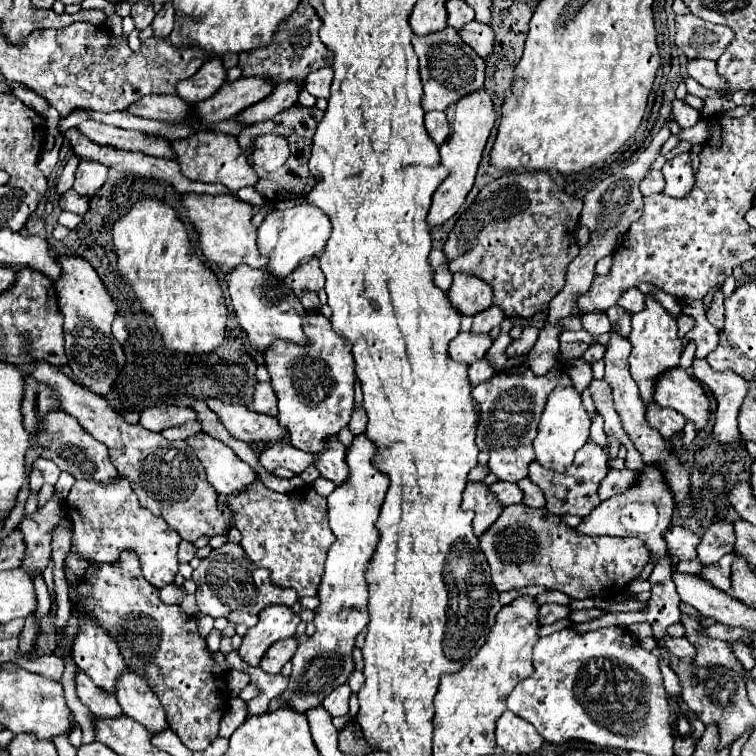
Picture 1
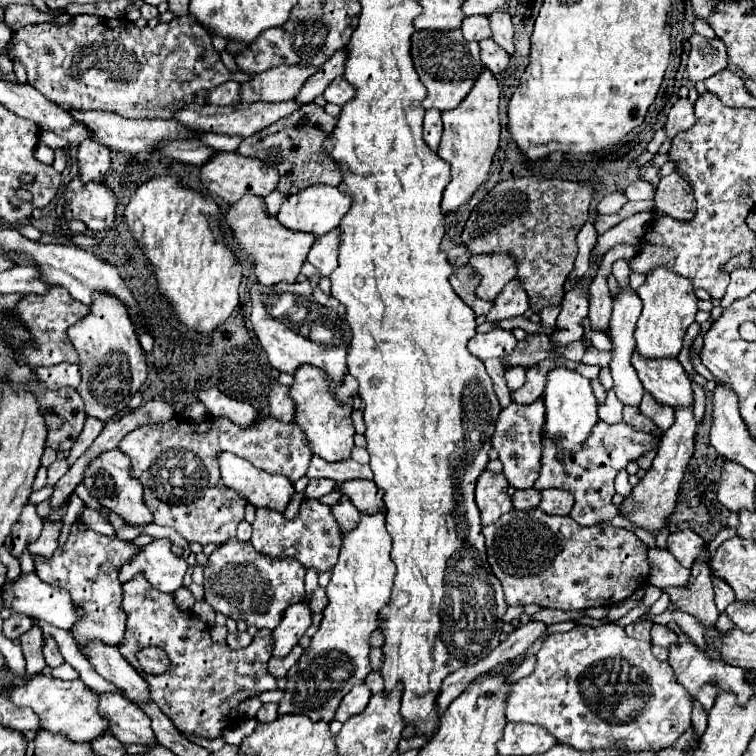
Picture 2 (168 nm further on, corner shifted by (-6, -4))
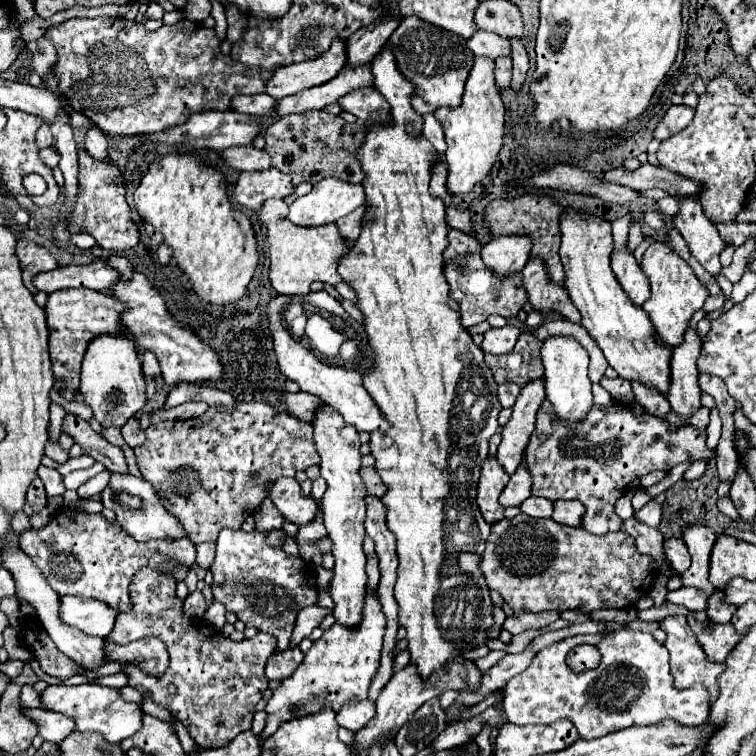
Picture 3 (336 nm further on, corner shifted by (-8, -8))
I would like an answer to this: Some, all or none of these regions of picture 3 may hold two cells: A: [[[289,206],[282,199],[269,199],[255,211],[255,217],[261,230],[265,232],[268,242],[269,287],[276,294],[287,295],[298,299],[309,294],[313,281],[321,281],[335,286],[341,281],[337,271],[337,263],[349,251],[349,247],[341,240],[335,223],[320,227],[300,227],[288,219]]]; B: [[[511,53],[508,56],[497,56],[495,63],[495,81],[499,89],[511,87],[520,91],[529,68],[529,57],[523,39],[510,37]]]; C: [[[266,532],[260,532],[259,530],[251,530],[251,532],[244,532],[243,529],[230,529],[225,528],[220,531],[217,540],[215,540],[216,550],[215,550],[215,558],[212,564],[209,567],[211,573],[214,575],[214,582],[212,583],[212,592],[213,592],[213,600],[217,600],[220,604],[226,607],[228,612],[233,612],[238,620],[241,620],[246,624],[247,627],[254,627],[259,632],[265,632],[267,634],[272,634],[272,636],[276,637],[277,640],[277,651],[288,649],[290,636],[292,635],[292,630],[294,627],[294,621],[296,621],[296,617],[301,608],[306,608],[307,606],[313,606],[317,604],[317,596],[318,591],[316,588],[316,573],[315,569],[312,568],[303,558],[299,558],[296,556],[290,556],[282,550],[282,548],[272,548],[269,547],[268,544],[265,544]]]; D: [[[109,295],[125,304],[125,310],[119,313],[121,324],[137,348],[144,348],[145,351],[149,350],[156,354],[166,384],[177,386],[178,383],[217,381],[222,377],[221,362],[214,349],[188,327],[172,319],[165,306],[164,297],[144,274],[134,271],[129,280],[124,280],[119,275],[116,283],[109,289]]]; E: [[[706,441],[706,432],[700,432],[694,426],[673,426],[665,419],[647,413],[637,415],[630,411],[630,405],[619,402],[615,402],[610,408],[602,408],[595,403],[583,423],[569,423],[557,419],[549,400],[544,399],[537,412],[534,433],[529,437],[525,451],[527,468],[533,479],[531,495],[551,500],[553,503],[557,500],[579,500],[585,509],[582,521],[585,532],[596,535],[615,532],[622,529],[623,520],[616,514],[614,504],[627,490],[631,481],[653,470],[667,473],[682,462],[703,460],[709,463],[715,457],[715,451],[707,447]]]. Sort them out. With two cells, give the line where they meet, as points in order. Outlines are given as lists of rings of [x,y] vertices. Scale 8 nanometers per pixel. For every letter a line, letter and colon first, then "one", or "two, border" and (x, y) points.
A: one
B: two, border (508, 55), (512, 61), (511, 86)
C: one
D: one
E: one

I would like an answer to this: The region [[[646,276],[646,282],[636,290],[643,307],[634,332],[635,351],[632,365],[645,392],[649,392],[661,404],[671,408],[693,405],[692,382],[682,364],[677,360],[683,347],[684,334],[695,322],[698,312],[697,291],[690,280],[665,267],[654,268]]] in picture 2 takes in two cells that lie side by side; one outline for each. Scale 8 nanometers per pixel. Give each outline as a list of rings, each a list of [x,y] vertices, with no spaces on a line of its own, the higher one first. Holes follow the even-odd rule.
[[[665,267],[654,268],[646,276],[646,282],[636,290],[643,307],[634,332],[635,351],[643,359],[677,359],[683,347],[684,334],[695,322],[698,312],[697,291],[690,280]]]
[[[638,351],[631,357],[645,392],[671,408],[693,405],[692,382],[677,359],[643,359]]]

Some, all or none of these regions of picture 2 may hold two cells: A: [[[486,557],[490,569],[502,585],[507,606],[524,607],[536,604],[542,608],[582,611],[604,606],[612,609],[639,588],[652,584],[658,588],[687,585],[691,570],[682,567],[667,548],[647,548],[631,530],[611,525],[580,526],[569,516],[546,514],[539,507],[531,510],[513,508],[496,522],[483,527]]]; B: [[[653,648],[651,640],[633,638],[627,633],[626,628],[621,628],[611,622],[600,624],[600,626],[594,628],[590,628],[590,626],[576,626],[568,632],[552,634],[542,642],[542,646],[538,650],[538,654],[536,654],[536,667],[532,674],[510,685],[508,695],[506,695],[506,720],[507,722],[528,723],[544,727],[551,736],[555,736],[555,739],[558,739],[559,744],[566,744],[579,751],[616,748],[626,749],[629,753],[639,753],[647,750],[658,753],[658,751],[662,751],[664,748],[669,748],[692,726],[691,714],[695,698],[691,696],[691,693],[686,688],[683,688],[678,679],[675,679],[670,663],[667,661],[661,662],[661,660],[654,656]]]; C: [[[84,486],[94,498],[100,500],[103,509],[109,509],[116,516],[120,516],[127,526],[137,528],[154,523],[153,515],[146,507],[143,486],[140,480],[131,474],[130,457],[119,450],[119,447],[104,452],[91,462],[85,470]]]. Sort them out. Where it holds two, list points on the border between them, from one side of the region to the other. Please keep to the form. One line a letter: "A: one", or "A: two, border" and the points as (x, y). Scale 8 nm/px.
A: two, border (647, 548), (646, 557), (649, 563), (649, 571), (646, 581), (648, 583)
B: one
C: one

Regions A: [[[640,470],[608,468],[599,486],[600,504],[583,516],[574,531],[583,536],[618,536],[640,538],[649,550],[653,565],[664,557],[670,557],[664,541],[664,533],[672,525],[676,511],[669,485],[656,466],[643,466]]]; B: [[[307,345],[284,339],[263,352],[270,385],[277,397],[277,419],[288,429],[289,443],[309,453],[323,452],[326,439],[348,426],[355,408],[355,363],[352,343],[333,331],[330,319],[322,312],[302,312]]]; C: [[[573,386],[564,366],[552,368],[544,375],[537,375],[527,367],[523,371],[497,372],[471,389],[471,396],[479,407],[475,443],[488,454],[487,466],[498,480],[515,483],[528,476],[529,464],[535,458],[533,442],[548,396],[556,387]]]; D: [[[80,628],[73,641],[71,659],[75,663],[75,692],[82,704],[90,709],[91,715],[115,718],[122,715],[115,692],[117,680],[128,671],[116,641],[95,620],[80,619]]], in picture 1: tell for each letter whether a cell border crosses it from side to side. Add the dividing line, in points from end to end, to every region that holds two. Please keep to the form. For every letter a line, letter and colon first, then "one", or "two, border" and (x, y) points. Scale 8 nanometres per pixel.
A: two, border (640, 471), (635, 482), (624, 491), (600, 501)
B: one
C: one
D: two, border (75, 665), (104, 691), (114, 694)

